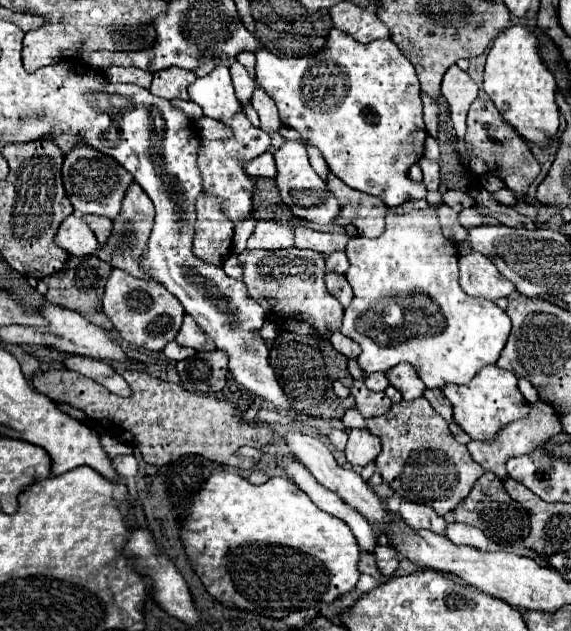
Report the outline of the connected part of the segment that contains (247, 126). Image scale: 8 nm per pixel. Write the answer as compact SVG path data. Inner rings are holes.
M241 110L241 114L237 114L231 120L231 130L235 134L235 138L231 138L231 140L201 142L201 154L199 154L197 162L199 162L199 170L203 174L203 192L209 196L223 198L225 200L225 214L229 214L229 218L233 222L239 222L251 212L251 196L253 196L253 182L243 172L241 164L267 152L271 146L271 138L261 128L253 128L243 110Z

